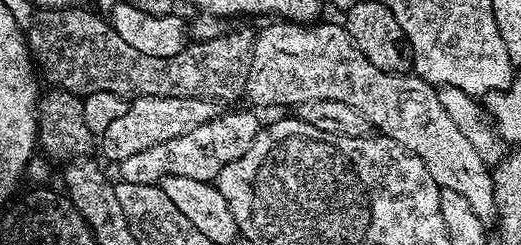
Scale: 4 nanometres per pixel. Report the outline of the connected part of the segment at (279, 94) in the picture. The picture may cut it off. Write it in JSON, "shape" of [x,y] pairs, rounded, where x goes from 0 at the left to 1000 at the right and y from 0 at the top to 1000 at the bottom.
{"shape":[[[514,90],[499,135],[491,131],[486,188],[484,265],[478,269],[478,302],[474,331],[472,392],[484,404],[491,424],[524,424],[530,441],[545,441],[566,433],[583,416],[601,416],[612,404],[639,404],[641,416],[660,416],[666,433],[676,433],[681,449],[691,453],[708,490],[712,518],[720,527],[731,555],[745,555],[756,580],[764,580],[764,596],[772,596],[779,612],[787,612],[787,629],[795,629],[802,645],[810,645],[810,661],[818,661],[818,694],[825,694],[825,727],[833,727],[833,743],[856,776],[871,776],[871,792],[887,792],[887,808],[894,808],[894,824],[902,824],[902,857],[910,857],[910,873],[917,873],[917,890],[931,906],[944,906],[952,894],[952,829],[948,824],[948,759],[944,755],[944,710],[940,669],[929,657],[931,641],[908,596],[902,563],[894,563],[894,547],[887,547],[887,531],[871,498],[871,482],[864,482],[864,465],[856,449],[856,433],[848,433],[848,416],[841,416],[841,371],[831,347],[820,343],[810,314],[797,302],[777,302],[774,294],[735,294],[726,286],[726,269],[718,269],[718,253],[710,253],[710,237],[702,237],[702,220],[695,220],[695,204],[687,204],[687,188],[679,188],[679,171],[672,155],[672,139],[658,106],[658,94],[645,98],[614,98],[616,90],[597,94],[593,106],[585,98],[570,98],[566,90]]]}

